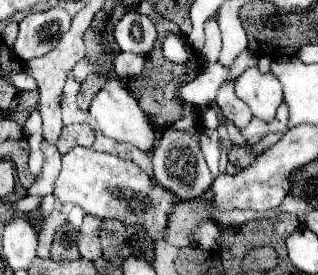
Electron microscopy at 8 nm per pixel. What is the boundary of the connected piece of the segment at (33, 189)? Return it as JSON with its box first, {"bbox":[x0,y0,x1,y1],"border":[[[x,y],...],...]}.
{"bbox":[27,140,62,196],"border":[[[42,140],[42,151],[44,153],[44,163],[38,179],[27,190],[27,196],[44,195],[46,192],[53,193],[54,182],[60,172],[62,155],[56,145],[50,145]]]}

